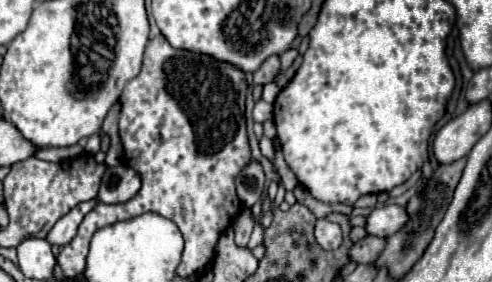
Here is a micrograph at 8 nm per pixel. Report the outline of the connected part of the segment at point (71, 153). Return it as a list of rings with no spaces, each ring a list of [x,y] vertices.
[[[74,144],[68,148],[42,148],[34,156],[38,156],[40,160],[48,160],[48,162],[66,162],[66,160],[78,158],[82,152],[84,152],[82,144]]]

